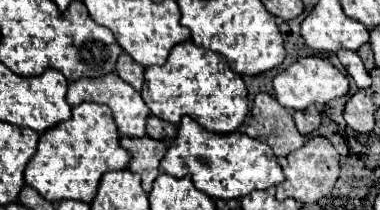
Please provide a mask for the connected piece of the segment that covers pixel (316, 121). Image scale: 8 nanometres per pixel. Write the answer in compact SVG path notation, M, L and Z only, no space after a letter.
M304 109L294 113L294 123L302 135L310 135L320 127L320 109Z

